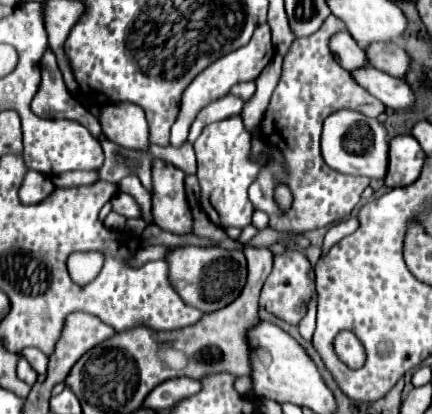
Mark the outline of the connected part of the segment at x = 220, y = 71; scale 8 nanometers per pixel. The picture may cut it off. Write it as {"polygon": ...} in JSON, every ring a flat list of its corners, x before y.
{"polygon":[[264,24,264,26,258,26,252,40,242,46,240,50,236,52,230,52,222,58,218,58,216,62,212,62,208,68,204,68,190,84,188,88,184,90,182,94,182,108,180,108,180,114,172,126,172,136,170,136,170,144,172,146,182,146,188,138,188,130,190,130,190,124,194,122,194,114,198,114,208,102,214,102,216,98,224,96,226,90,230,90,234,84,238,82,248,82,248,80,256,80,258,74,262,72,262,68,272,60,274,56,274,44,270,40,270,26]]}

